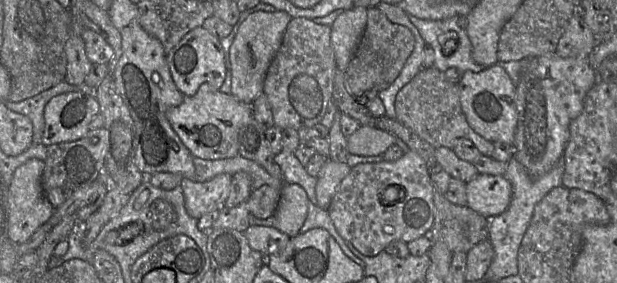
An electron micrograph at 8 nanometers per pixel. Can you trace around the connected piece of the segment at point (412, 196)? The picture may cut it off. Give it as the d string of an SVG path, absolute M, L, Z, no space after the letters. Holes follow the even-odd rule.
M413 150L404 153L397 161L382 161L377 163L360 163L351 167L349 174L338 186L327 211L332 222L345 240L366 256L375 256L383 251L393 241L410 242L424 236L432 227L434 221L434 185L429 176L429 169L421 156ZM390 185L400 185L405 190L405 197L390 205L381 202L382 192Z

